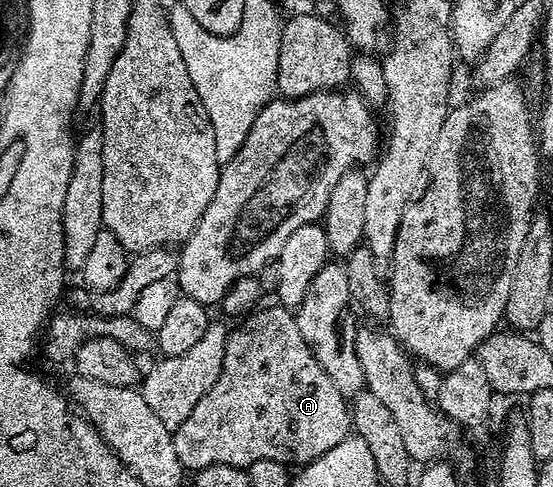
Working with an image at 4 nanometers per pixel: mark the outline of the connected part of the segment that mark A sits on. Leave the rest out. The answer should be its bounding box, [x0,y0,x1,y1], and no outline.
[172,303,351,471]

